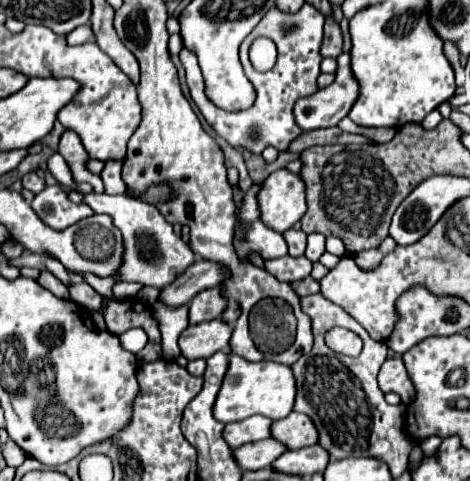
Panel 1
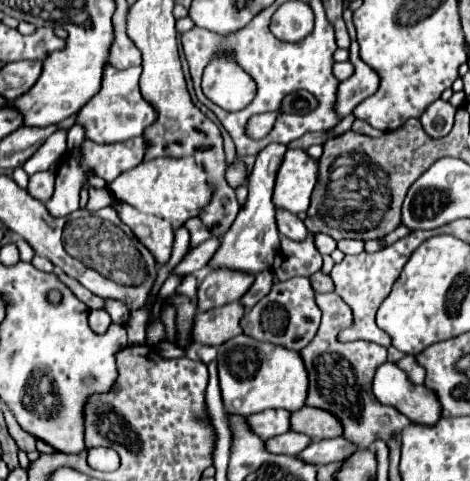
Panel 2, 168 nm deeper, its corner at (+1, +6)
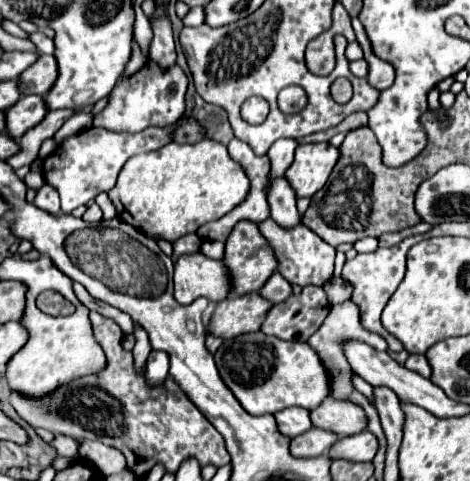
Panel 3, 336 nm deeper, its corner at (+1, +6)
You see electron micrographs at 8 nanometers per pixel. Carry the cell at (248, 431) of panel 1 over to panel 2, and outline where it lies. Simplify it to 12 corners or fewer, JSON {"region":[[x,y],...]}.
{"region":[[284,409],[250,415],[248,423],[262,439],[290,431]]}

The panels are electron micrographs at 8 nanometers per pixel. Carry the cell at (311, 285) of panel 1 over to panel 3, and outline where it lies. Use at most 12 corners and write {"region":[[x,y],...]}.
{"region":[[340,277],[324,283],[330,305],[350,299],[352,287]]}

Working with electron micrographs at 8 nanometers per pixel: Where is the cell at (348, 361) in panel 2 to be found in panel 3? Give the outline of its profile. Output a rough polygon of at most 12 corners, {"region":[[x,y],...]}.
{"region":[[352,301],[330,307],[308,339],[328,379],[330,397],[348,401],[354,371],[344,343],[386,351],[386,341],[360,325]]}

